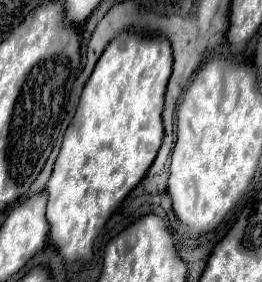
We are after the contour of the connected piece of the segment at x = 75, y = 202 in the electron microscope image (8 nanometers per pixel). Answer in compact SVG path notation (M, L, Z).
M132 31L116 35L90 75L62 141L48 181L50 241L64 263L88 261L94 241L114 209L142 181L162 145L162 105L172 73L172 47L166 37L142 37Z

